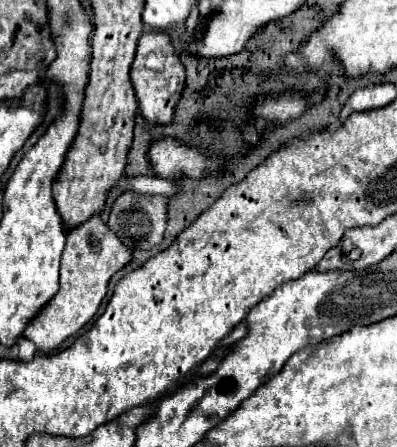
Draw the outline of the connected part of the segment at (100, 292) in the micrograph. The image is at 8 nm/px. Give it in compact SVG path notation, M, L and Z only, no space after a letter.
M92 216L84 224L68 232L66 248L60 262L60 290L46 304L44 312L24 330L24 338L32 340L40 352L56 350L66 338L76 334L100 308L100 302L106 296L110 278L132 260L132 250L120 242L120 238L110 232L110 228L98 218Z

